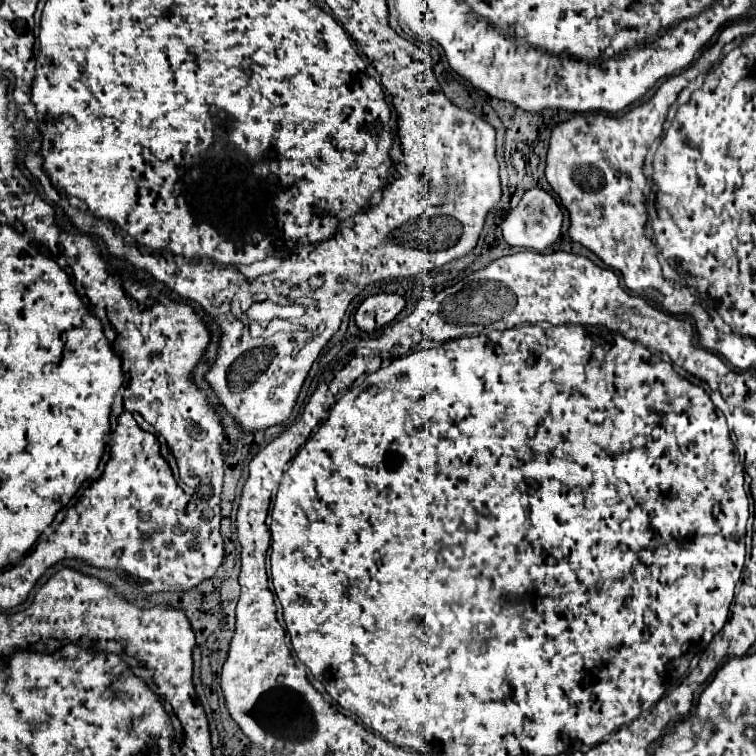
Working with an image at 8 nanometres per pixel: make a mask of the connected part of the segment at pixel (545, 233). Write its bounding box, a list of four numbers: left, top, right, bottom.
[502,189,562,251]

